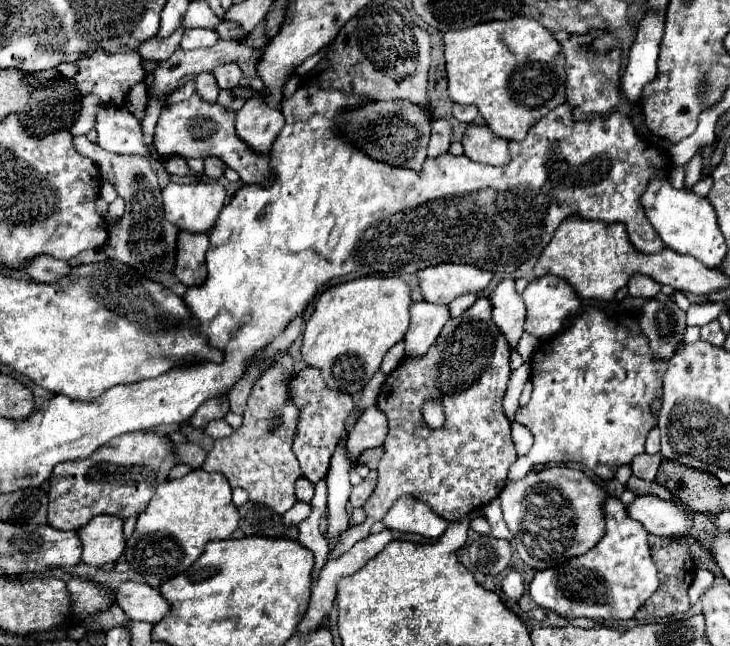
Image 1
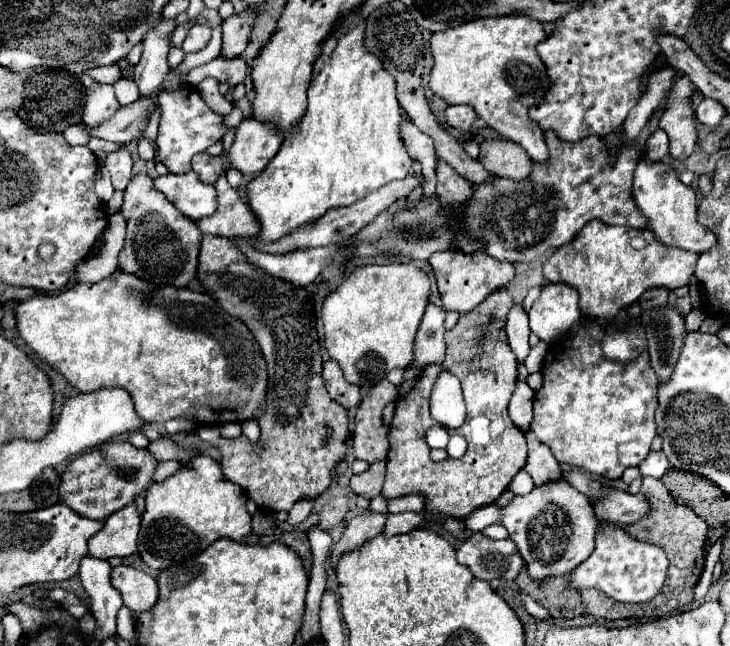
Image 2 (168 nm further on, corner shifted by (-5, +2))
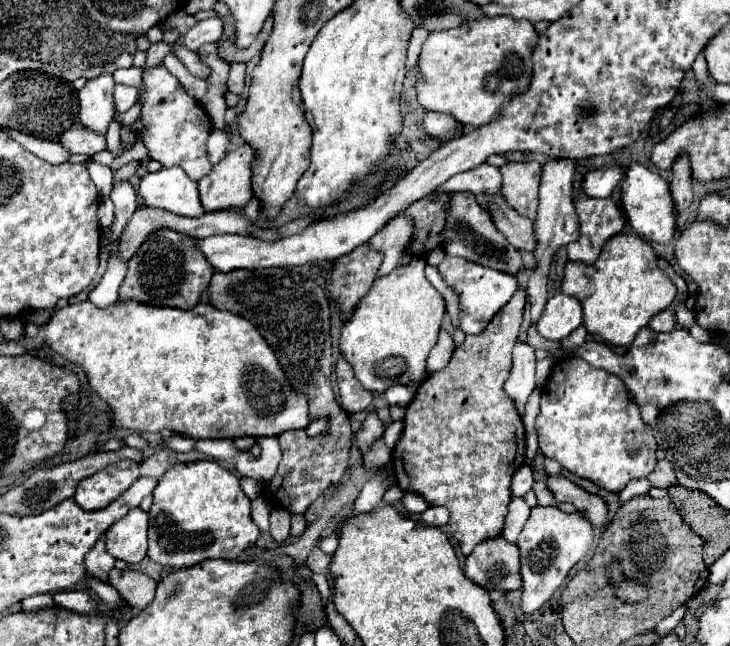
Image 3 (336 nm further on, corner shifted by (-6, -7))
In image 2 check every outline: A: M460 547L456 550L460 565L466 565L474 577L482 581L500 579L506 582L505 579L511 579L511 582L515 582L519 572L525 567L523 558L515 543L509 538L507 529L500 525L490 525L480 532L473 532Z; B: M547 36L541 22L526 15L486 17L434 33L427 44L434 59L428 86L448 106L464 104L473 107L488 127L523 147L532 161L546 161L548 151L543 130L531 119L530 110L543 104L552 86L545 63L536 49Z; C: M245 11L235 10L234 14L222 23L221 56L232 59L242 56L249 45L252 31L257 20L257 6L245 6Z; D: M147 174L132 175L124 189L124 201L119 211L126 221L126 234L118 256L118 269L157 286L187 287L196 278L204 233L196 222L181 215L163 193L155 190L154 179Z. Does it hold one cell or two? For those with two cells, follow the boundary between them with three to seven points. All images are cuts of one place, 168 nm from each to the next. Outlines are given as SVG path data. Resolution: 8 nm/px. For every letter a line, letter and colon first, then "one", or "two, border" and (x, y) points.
A: two, border (479, 532), (494, 539), (508, 538)
B: one
C: one
D: one

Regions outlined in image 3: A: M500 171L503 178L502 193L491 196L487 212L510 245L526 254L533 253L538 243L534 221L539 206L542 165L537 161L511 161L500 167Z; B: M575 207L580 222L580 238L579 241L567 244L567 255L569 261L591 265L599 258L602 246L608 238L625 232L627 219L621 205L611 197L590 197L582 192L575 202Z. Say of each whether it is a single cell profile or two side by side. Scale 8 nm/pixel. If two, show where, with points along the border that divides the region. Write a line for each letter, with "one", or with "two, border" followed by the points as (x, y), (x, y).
A: two, border (500, 195), (517, 213), (527, 216), (533, 221)
B: one

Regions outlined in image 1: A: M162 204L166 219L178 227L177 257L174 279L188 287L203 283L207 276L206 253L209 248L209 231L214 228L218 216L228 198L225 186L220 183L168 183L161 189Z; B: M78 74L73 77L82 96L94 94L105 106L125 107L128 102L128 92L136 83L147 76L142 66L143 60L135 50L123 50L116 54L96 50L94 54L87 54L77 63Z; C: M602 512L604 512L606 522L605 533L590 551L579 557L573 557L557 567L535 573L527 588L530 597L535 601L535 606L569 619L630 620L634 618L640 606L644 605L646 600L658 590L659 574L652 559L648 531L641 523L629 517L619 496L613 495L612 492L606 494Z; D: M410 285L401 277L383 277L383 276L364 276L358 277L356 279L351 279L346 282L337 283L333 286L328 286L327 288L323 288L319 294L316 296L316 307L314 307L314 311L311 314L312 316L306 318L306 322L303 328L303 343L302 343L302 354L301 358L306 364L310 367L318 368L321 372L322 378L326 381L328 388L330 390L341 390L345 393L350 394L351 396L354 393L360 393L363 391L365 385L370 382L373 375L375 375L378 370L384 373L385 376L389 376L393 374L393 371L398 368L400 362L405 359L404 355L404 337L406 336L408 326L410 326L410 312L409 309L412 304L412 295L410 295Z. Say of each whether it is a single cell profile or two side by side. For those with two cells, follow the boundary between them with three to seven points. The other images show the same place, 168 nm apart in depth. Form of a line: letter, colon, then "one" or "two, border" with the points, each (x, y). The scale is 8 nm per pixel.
A: two, border (179, 231), (185, 230), (191, 233), (208, 234)
B: one
C: one
D: two, border (402, 341), (398, 341), (385, 353), (379, 364), (379, 370)

